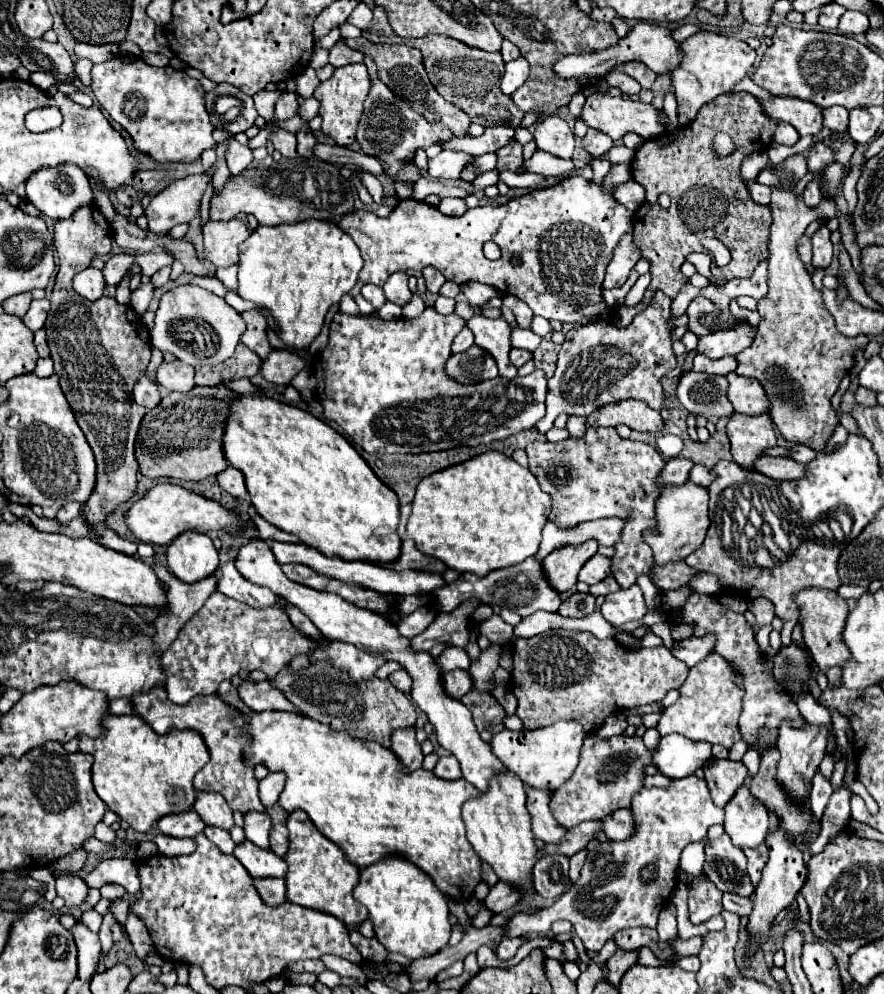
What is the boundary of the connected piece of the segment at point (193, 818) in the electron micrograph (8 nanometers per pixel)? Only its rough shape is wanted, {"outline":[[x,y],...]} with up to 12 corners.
{"outline":[[194,809],[164,815],[158,827],[170,837],[196,837],[204,821]]}

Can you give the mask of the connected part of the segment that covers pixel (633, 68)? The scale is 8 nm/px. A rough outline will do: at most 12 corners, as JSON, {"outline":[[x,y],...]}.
{"outline":[[630,61],[616,69],[634,77],[642,89],[650,89],[656,73],[640,61]]}

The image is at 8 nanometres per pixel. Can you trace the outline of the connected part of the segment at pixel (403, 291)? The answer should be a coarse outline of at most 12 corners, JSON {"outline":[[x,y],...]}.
{"outline":[[392,273],[382,289],[386,299],[406,305],[412,297],[406,273]]}

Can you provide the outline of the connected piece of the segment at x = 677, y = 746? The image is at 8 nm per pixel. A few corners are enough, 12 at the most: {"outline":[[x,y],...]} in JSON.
{"outline":[[664,735],[652,751],[658,773],[680,779],[712,757],[710,743]]}

